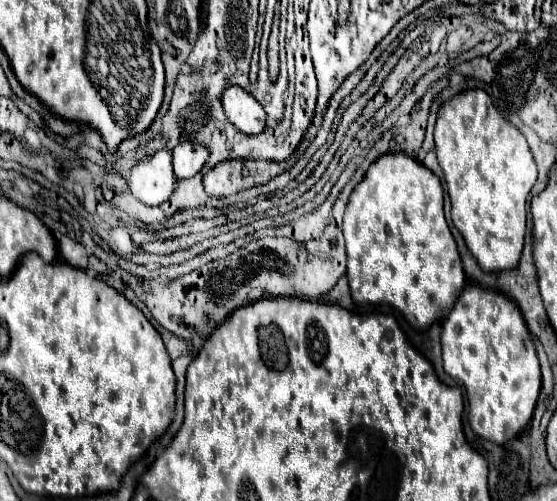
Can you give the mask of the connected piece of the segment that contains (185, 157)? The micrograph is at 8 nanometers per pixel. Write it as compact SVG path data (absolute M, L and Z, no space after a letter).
M181 142L173 148L173 172L179 180L195 176L203 164L209 160L209 152L203 146L193 146L191 142Z

